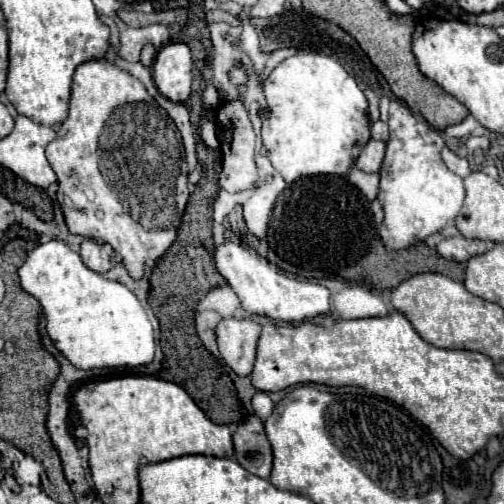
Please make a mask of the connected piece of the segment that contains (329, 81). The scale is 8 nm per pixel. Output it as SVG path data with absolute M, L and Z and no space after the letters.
M294 55L284 59L268 75L264 93L270 115L262 125L262 141L268 159L286 183L308 175L350 173L362 147L370 141L368 101L334 57Z

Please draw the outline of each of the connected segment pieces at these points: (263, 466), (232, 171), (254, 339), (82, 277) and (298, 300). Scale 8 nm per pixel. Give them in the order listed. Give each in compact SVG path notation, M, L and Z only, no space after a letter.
M250 417L234 433L234 457L250 473L268 479L272 471L272 447L258 417Z
M238 63L230 73L230 81L238 85L238 99L226 101L222 107L216 109L216 121L218 121L218 137L220 139L220 151L222 151L222 173L220 173L220 187L230 193L240 193L246 189L252 189L258 183L258 169L254 159L254 147L256 147L256 133L250 121L250 115L242 103L246 83L248 83L248 69L244 63Z
M222 319L216 325L218 351L240 377L252 373L260 329L262 327L252 319Z
M64 241L38 245L18 269L22 289L42 303L46 331L56 349L78 369L138 367L154 359L152 323L136 295L118 281L90 271Z
M226 241L222 247L216 247L214 259L216 269L234 289L242 307L252 315L264 315L284 323L302 323L320 315L330 315L330 291L324 285L300 281L296 277L288 279L280 269L270 265L266 257L260 257L244 245Z

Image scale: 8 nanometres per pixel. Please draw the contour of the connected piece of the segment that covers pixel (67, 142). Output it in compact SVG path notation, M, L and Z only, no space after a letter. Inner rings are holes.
M106 59L78 65L68 119L60 125L56 139L46 147L46 157L58 175L58 203L70 233L112 245L130 277L140 279L146 263L162 259L174 243L190 197L188 163L182 149L182 137L174 121L158 107L138 79Z

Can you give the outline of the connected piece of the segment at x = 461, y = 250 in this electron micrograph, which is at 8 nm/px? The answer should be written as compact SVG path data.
M460 235L460 237L442 239L436 249L438 249L438 253L444 259L452 259L452 261L464 263L464 261L468 261L474 255L486 253L486 243L478 241L478 239L466 239L466 237Z

